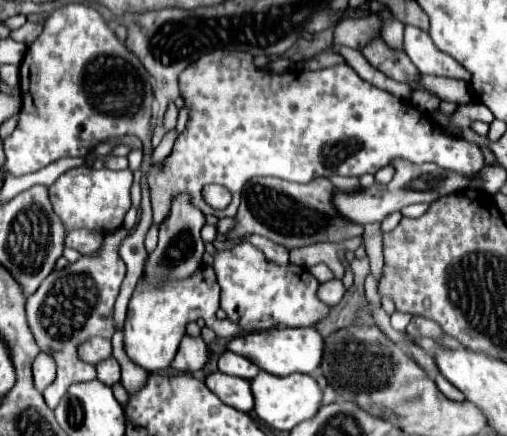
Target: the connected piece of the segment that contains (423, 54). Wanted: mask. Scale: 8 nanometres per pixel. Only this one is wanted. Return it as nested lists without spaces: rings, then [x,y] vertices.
[[[406,25],[404,49],[420,73],[454,77],[454,79],[464,79],[464,81],[470,81],[470,77],[472,77],[456,59],[442,53],[434,45],[430,35],[418,27]]]

